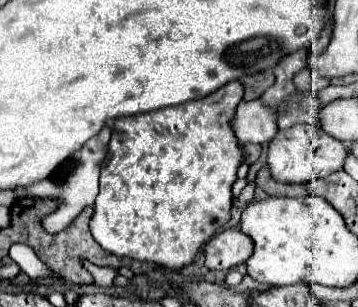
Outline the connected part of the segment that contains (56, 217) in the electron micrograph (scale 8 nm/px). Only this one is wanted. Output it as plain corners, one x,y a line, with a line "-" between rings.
104,127
102,133
98,133
98,137
92,137
90,141
86,141
86,145
74,153
72,157
72,165
74,165
74,173
70,173
70,177
66,177
66,185
62,185
62,189
58,189
54,185
54,179
46,179
46,181
40,181
40,185
30,185
26,189
16,189
16,195
24,195
24,197
38,197
38,199
56,199
56,201
62,201
60,207
50,215
50,217
44,217
44,225
46,225
46,231
48,233
58,233
62,229
66,229
66,225
70,225
70,221
88,205
94,205
94,199
98,195
98,173
100,173
100,163
106,155
106,147
108,147
108,141
110,141
110,127

